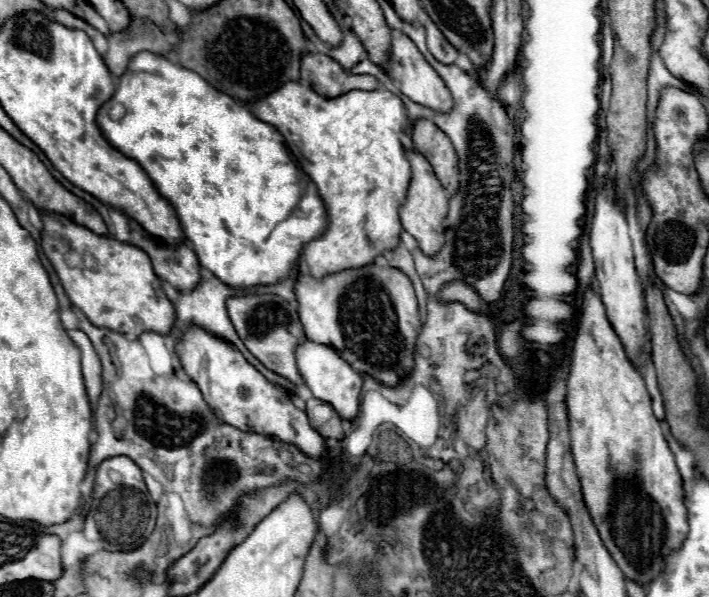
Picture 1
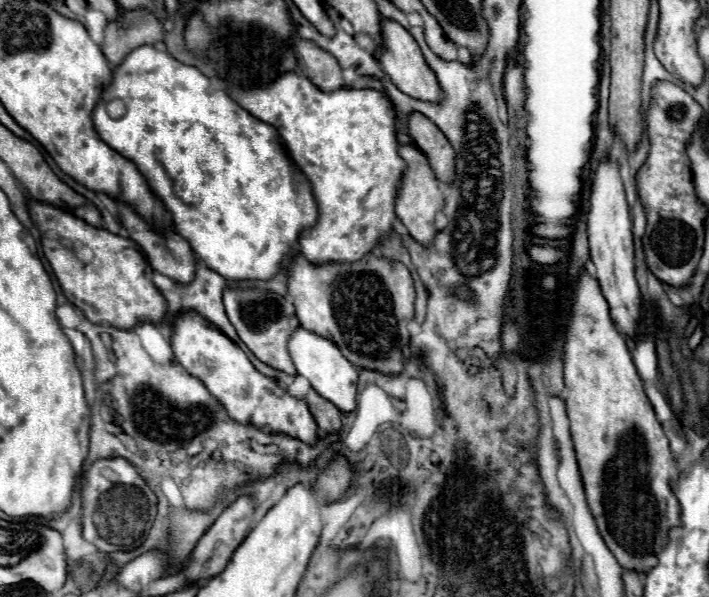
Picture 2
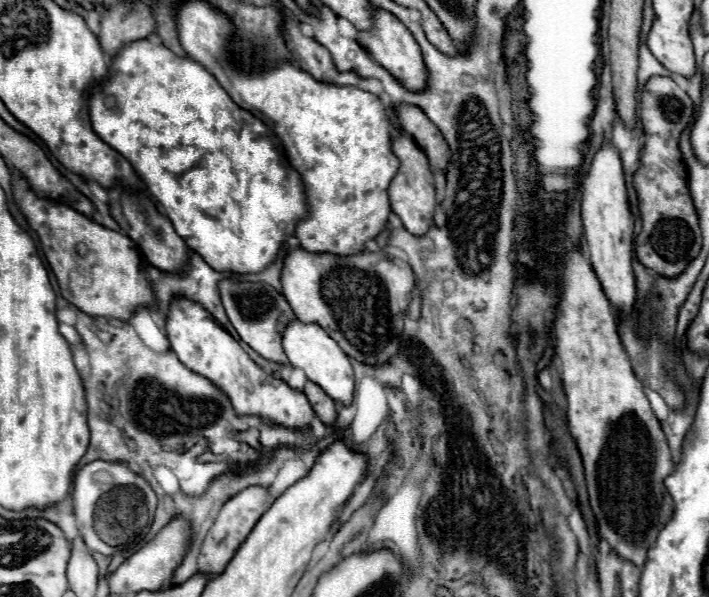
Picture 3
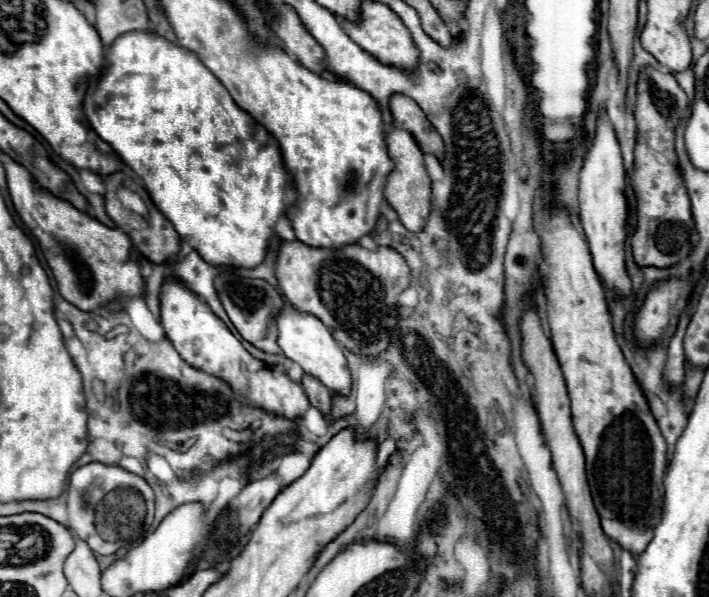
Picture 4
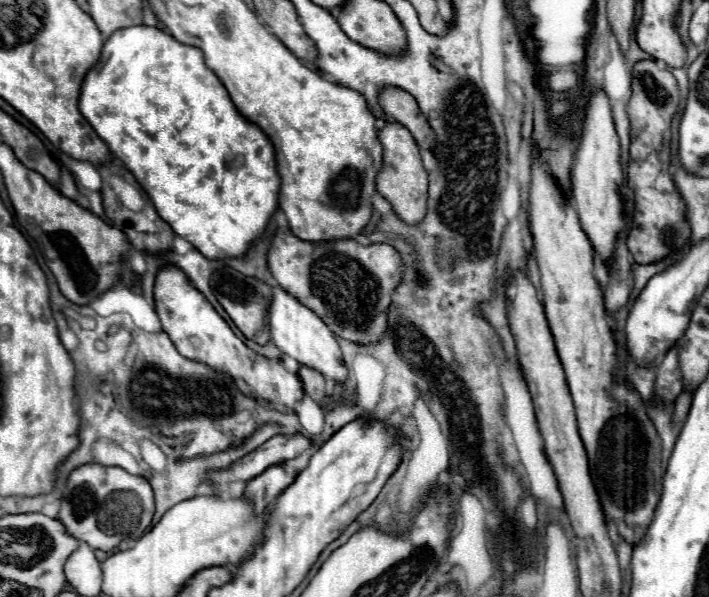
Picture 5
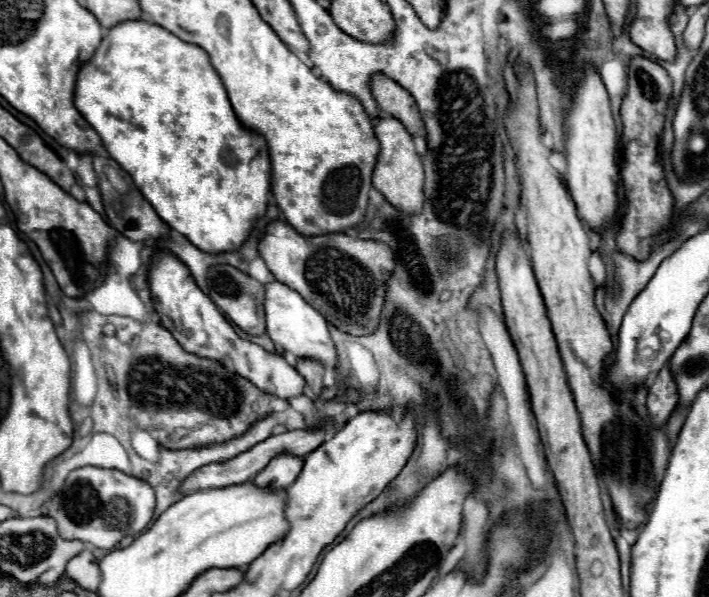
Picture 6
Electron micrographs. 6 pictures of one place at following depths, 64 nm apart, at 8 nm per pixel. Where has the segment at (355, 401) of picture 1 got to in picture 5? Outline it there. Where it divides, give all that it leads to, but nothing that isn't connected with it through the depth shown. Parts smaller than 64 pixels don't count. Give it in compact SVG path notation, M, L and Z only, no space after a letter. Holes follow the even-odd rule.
M274 286L274 298L272 298L272 310L270 310L270 330L272 330L274 344L284 354L298 360L302 366L318 370L326 380L332 380L336 384L342 384L348 380L348 370L342 362L342 352L340 352L340 346L338 346L332 330L312 310L302 306L296 298L292 298L280 286Z

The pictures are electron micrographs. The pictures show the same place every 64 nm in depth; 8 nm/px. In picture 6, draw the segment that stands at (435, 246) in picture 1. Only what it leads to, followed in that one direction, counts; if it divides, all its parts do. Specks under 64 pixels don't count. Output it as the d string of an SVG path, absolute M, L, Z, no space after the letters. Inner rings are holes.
M380 118L380 122L374 126L374 132L376 138L380 140L380 154L378 154L376 170L372 174L374 188L382 192L384 198L400 212L408 216L420 214L424 204L424 166L414 150L412 136L396 118Z

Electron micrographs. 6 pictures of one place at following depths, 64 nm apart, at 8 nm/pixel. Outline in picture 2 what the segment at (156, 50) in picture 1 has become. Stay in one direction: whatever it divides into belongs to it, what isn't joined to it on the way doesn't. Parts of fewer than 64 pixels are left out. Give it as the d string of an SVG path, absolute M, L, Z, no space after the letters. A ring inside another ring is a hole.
M146 10L124 12L120 22L110 22L104 32L106 38L104 38L102 52L110 62L112 70L118 68L134 48L144 44L156 46L158 42L164 40L160 20Z

